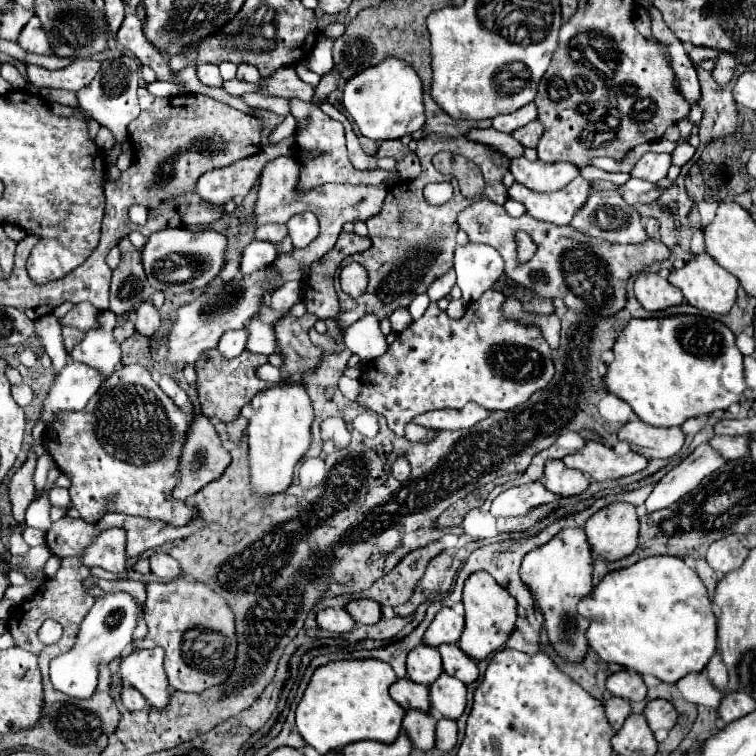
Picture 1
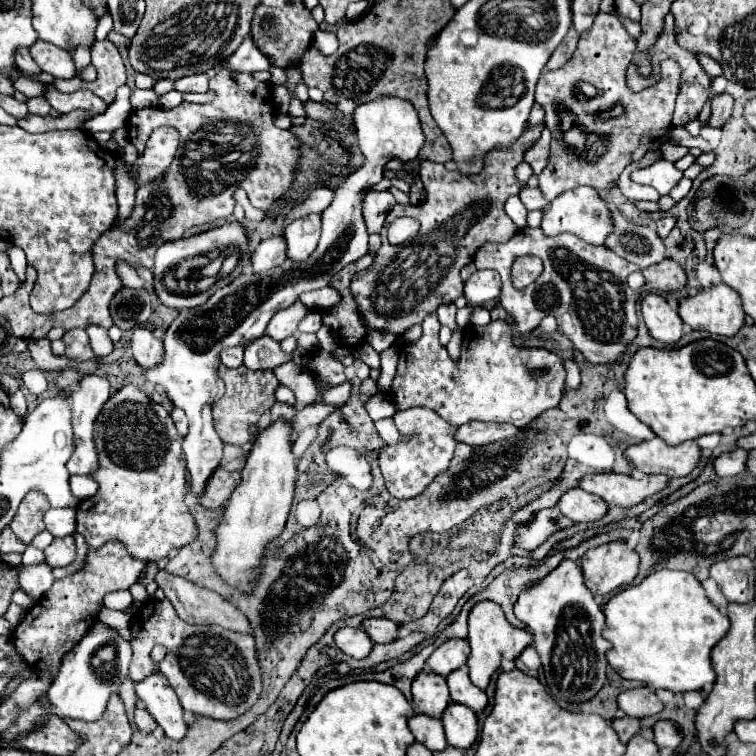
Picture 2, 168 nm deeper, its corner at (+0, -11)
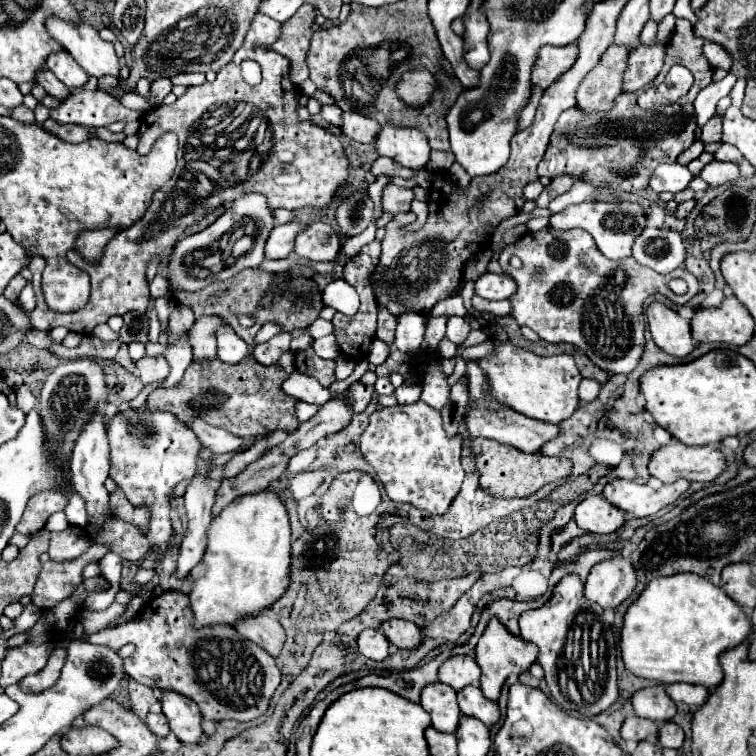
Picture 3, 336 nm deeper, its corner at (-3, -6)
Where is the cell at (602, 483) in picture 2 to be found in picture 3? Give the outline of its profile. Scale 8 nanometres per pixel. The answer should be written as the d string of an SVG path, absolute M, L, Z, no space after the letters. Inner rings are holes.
M614 480L604 488L604 498L624 510L630 518L648 518L674 504L690 488L688 480L676 480L654 490L650 484Z

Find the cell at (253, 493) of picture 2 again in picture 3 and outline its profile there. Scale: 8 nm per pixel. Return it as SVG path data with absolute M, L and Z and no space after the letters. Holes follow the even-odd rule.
M272 490L250 494L236 498L230 502L210 524L206 534L206 554L204 576L192 578L192 590L188 594L190 608L194 614L196 628L212 626L212 624L228 624L234 626L242 618L258 616L264 608L284 596L290 582L290 522L288 512L278 494Z

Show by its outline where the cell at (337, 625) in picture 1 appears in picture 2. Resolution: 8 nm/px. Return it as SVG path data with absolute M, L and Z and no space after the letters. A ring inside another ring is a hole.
M343 627L335 633L335 645L349 657L365 659L373 647L369 635L363 629L355 627Z

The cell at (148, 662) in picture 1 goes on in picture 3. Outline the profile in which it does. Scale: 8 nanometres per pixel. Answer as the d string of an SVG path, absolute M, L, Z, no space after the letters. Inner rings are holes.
M162 692L162 712L170 722L170 730L182 740L184 744L200 744L204 738L202 730L202 714L198 706L176 692Z

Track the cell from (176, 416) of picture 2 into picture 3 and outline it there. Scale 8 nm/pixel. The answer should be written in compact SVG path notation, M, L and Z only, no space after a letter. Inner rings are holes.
M200 418L192 420L192 430L200 438L202 446L206 446L208 450L212 450L214 456L228 454L228 452L238 452L244 446L244 438L234 436L234 434L230 434L226 430L220 430L216 426L210 426L210 424L206 424Z

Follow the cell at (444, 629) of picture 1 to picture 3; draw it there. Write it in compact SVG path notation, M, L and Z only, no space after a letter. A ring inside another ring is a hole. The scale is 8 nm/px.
M454 656L440 666L440 682L452 690L464 690L464 686L480 686L480 668L472 656Z

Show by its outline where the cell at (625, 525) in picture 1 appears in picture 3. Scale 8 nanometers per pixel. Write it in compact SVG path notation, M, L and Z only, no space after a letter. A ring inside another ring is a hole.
M620 554L596 564L586 580L588 600L602 608L618 608L636 588L636 574L632 562Z

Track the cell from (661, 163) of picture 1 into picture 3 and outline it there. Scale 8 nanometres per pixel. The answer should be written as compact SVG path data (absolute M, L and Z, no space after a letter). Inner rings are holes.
M678 162L676 164L660 164L650 178L650 188L658 194L660 192L676 194L676 192L682 192L684 188L688 188L692 178L694 176L690 174L690 170Z

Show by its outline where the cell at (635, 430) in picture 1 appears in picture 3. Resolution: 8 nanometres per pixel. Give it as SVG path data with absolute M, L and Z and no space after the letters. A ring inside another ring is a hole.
M672 440L654 452L650 474L664 484L680 478L690 482L714 482L726 470L726 458L716 446L686 446Z

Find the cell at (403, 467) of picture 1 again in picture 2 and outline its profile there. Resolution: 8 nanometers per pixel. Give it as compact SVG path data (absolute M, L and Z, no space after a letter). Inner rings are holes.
M415 407L409 411L397 411L393 419L401 433L413 435L413 437L409 443L387 445L379 455L379 467L385 477L387 491L397 499L411 499L411 497L419 495L433 481L433 477L437 473L441 473L449 467L449 461L453 457L453 449L457 443L453 439L455 427L445 423L431 409L423 409L423 407Z

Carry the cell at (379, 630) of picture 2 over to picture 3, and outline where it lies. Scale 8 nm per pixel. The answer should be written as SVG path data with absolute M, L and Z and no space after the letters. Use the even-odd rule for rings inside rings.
M392 618L392 620L388 620L388 622L382 624L382 632L400 650L414 650L424 640L422 628L416 626L414 622L408 622L408 620L396 620L396 618Z

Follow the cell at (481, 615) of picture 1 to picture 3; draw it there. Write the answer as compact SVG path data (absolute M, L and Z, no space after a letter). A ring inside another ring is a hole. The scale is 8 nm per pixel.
M492 618L492 622L488 624L484 636L480 638L478 646L476 646L476 662L482 670L482 678L480 678L480 690L484 692L484 696L492 702L498 702L502 686L506 684L506 680L514 674L520 676L522 672L526 672L534 662L536 662L538 650L536 644L528 644L524 640L520 640L518 636L512 636L504 626L500 626L500 622L496 622L496 618Z

